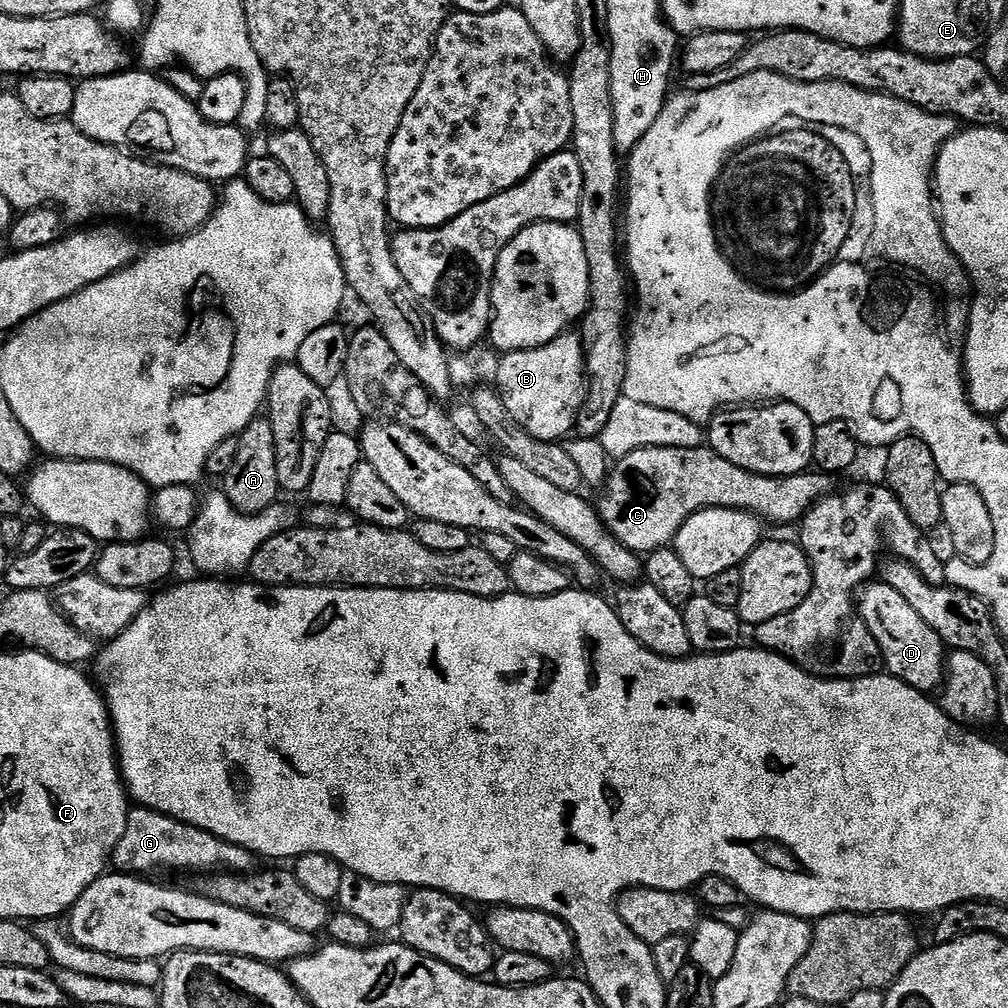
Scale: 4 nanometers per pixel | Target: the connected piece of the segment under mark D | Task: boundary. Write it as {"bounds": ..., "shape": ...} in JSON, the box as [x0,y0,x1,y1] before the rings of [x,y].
{"bounds":[858,582,946,694],"shape":[[[883,582],[869,583],[859,593],[858,615],[874,638],[879,659],[888,667],[885,668],[887,675],[925,694],[935,693],[941,687],[942,669],[946,664],[944,639],[915,613],[914,606],[910,606],[902,594]]]}

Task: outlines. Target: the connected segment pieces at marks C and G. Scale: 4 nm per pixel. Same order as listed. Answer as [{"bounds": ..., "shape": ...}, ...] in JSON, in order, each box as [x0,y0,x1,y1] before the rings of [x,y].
[{"bounds":[598,446,838,554],"shape":[[[707,446],[698,448],[639,448],[630,454],[619,457],[611,465],[608,473],[608,479],[603,485],[604,497],[598,503],[598,511],[600,513],[600,521],[607,526],[609,533],[618,542],[622,542],[622,546],[626,546],[632,552],[637,554],[647,554],[658,550],[659,548],[669,547],[675,541],[678,530],[682,530],[685,522],[694,514],[698,514],[707,508],[737,508],[743,512],[750,512],[753,516],[759,518],[761,521],[767,522],[769,520],[772,524],[792,524],[804,519],[804,515],[811,510],[816,503],[822,498],[831,496],[833,492],[837,491],[838,484],[835,484],[833,477],[827,472],[819,470],[809,470],[799,476],[763,476],[762,474],[754,474],[750,470],[742,470],[742,466],[734,466],[734,462],[726,462],[726,458],[722,458],[718,453],[713,452]]]},{"bounds":[111,806,254,874],"shape":[[[136,806],[129,811],[126,834],[122,834],[122,842],[118,842],[111,863],[114,868],[116,864],[115,871],[120,874],[152,874],[148,872],[155,868],[185,868],[188,872],[199,874],[228,869],[236,874],[244,874],[253,867],[254,857],[237,844],[220,840],[206,830],[198,830],[198,826],[190,826],[172,816]]]}]

